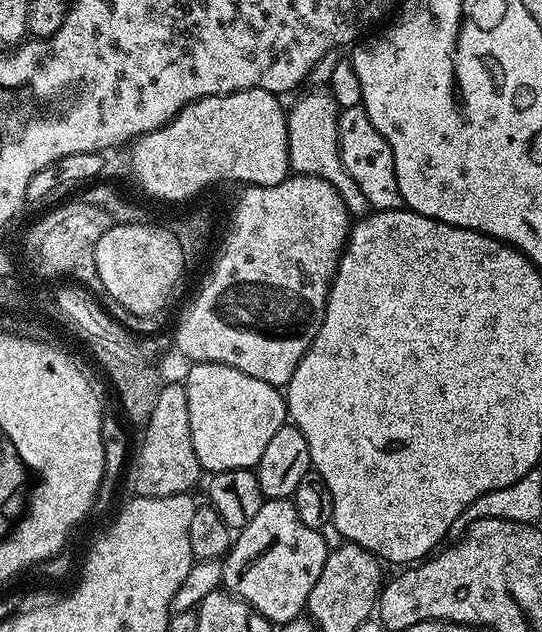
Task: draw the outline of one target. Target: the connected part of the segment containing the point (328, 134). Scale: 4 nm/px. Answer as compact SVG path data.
M322 89L322 91L312 91L302 96L288 111L288 163L289 168L297 176L316 177L329 182L331 186L338 191L344 205L348 209L349 216L359 219L368 215L370 206L366 197L361 193L360 188L354 179L346 171L339 151L339 127L338 115L339 105L333 99L331 92Z

